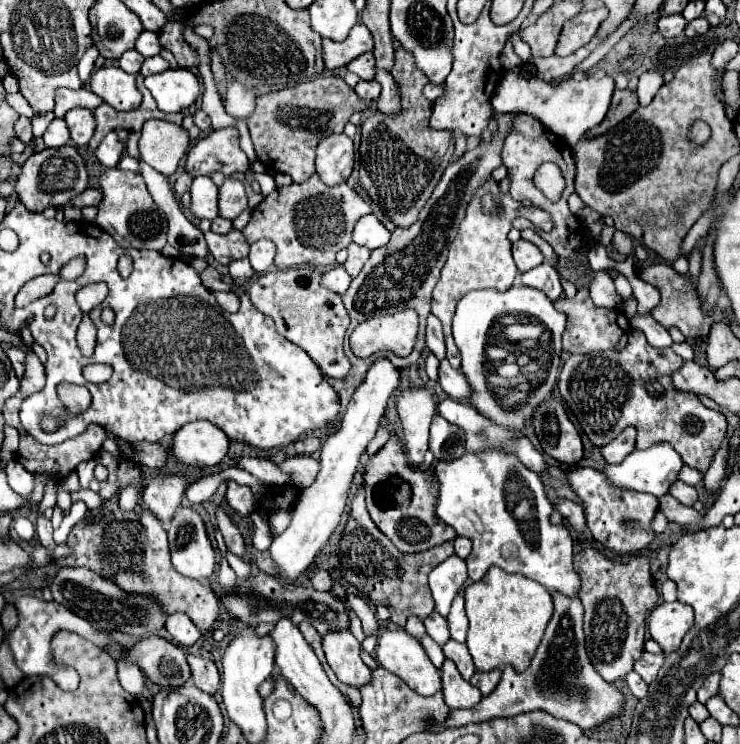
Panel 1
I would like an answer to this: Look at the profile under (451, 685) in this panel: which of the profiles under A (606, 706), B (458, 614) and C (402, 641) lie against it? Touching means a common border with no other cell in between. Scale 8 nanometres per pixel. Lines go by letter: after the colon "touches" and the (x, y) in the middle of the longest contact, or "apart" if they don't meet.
A: touches (468, 708)
B: apart
C: touches (440, 678)

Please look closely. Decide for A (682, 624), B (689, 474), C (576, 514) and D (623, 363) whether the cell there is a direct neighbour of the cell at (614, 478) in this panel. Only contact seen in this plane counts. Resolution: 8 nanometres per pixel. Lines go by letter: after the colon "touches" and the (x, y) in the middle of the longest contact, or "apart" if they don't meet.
A: apart
B: touches (678, 473)
C: apart
D: touches (669, 445)

